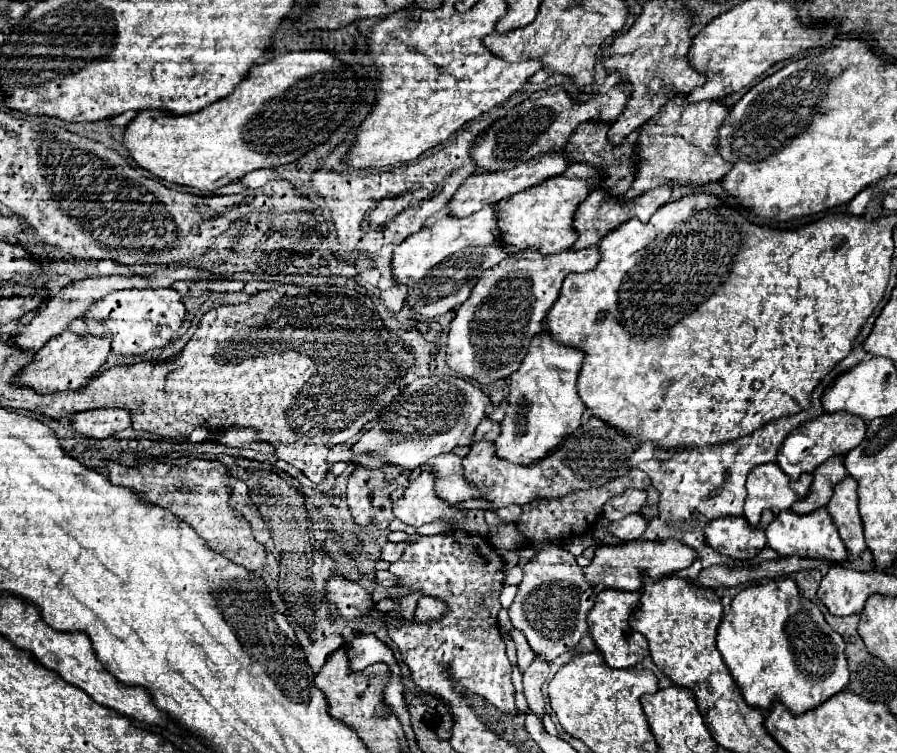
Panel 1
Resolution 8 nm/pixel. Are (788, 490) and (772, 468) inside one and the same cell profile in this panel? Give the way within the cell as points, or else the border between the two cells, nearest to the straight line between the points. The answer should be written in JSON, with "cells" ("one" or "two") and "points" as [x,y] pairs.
{"cells":"one","points":[[784,490]]}

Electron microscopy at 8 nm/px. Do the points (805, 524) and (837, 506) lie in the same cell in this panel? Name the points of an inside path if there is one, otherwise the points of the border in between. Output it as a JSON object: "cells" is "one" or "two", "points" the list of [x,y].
{"cells":"two","points":[[825,507],[830,517],[832,517],[834,525],[838,528],[838,533],[842,541],[844,541],[846,549],[848,549],[851,555]]}

